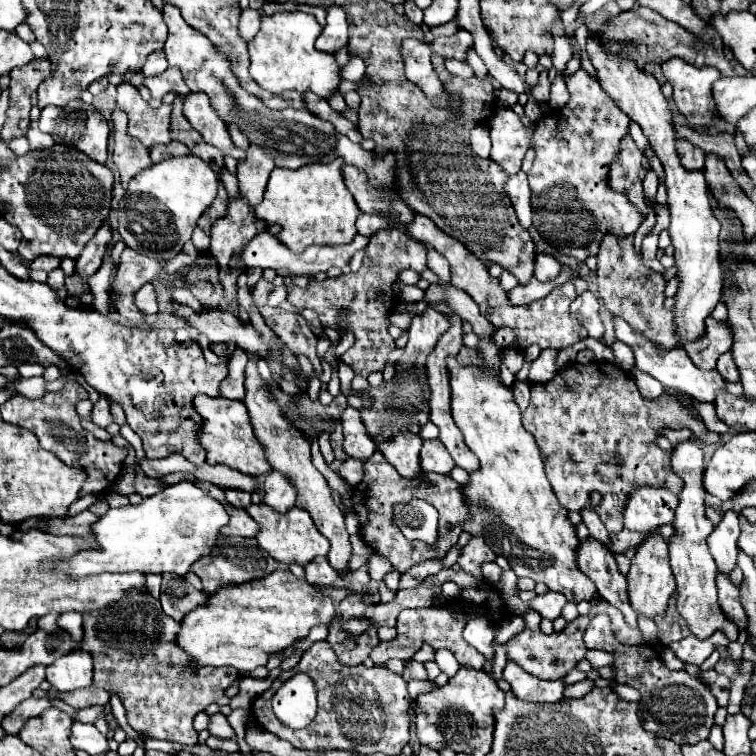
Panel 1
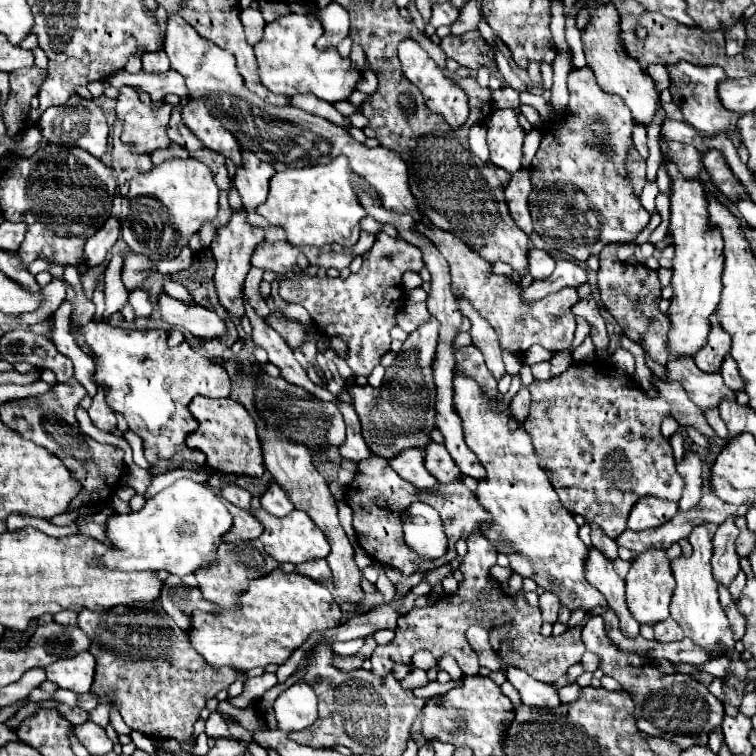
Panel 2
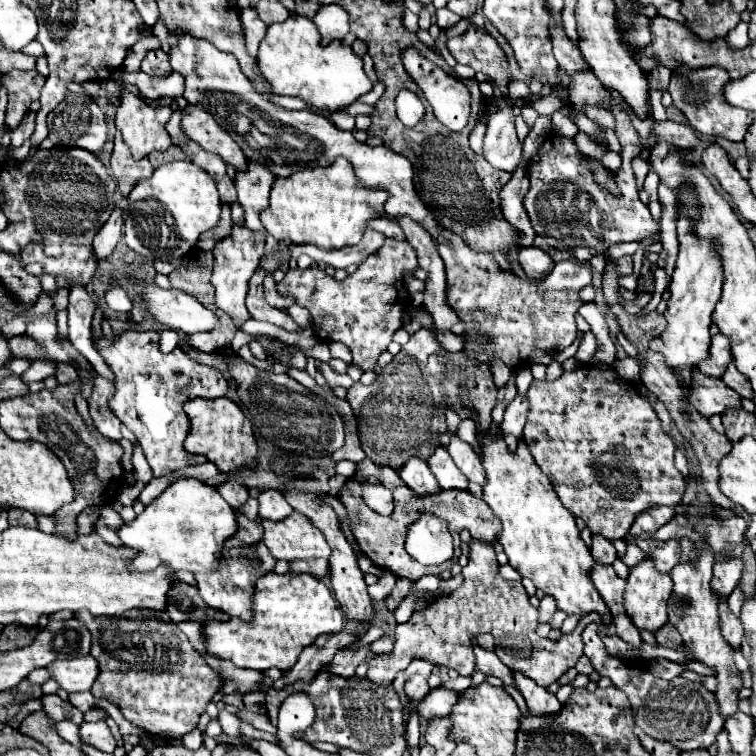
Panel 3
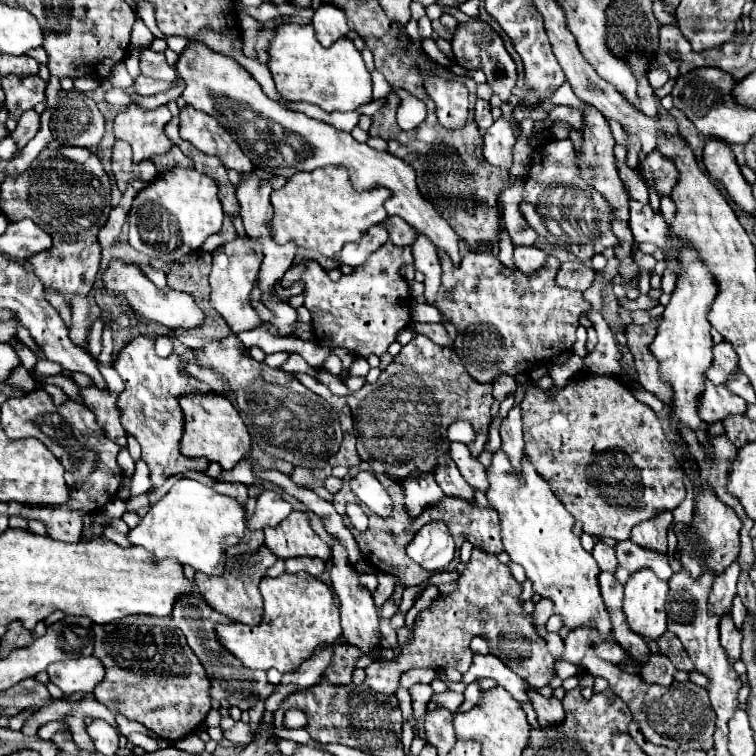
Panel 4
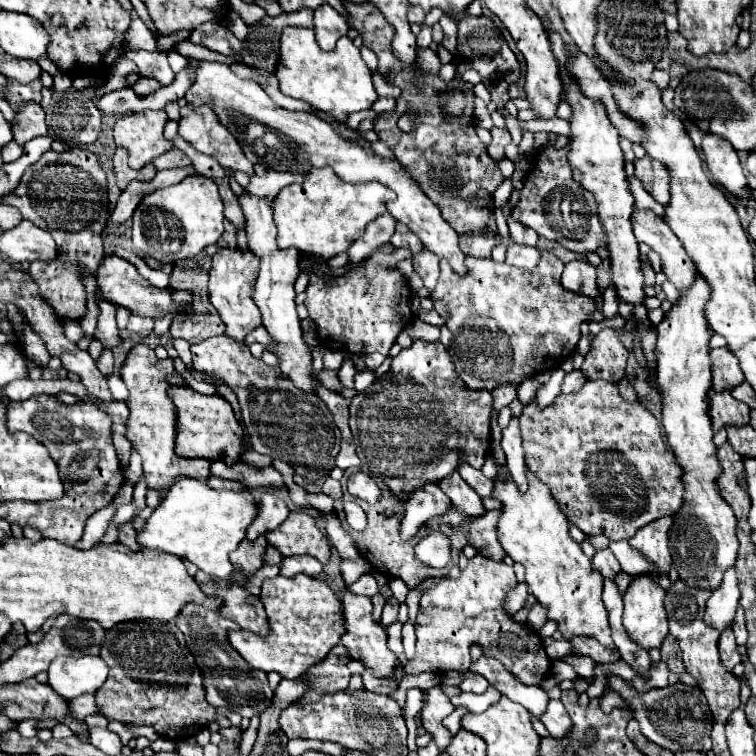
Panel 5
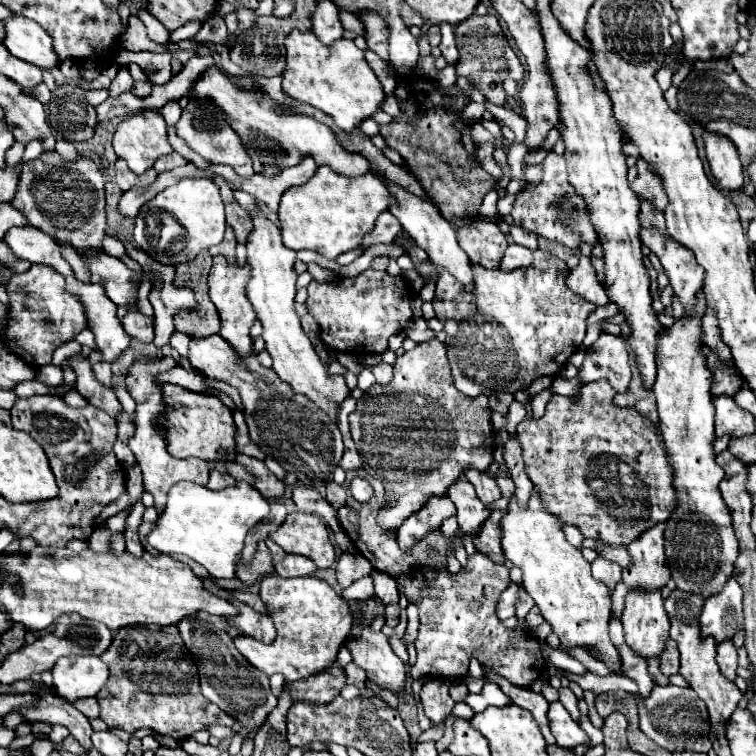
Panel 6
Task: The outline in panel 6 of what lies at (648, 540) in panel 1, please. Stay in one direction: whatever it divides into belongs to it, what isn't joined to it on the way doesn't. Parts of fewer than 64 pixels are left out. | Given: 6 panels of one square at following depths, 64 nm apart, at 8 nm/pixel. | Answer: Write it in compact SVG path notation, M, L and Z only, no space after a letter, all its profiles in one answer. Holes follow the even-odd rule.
M630 590L626 594L626 606L620 620L624 624L624 638L636 654L644 658L662 654L670 630L670 620L662 606L660 590Z

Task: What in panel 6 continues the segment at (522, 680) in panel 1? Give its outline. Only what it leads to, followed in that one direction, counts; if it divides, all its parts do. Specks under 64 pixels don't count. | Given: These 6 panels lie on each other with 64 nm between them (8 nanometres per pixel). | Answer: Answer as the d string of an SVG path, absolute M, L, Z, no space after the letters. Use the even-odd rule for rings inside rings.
M552 702L548 710L548 726L556 738L558 746L576 748L578 744L586 744L588 736L584 730L570 718L568 710L560 702Z

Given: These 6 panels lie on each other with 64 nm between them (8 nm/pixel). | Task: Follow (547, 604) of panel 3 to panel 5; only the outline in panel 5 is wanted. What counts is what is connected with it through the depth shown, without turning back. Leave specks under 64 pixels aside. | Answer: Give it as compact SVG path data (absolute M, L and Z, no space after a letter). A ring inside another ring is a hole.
M536 602L536 604L530 608L528 620L526 620L528 628L532 628L534 632L538 632L538 630L546 624L546 620L548 620L548 616L546 616L546 612L544 612L544 606L542 606L540 602Z

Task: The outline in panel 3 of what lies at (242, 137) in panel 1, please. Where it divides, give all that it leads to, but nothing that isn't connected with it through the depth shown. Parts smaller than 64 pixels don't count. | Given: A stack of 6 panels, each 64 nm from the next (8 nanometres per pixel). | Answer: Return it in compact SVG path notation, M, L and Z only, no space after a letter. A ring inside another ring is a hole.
M248 160L248 170L236 172L234 184L238 190L238 202L244 208L244 224L250 230L266 232L258 218L258 212L268 206L268 194L272 182L274 182L274 174L270 172L270 168L256 160Z

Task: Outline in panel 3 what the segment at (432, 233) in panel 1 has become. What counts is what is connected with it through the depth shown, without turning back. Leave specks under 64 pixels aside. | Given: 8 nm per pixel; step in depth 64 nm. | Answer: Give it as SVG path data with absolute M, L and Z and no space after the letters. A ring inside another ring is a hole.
M444 232L444 236L448 236L448 244L442 244L438 240L434 240L438 244L438 248L442 250L442 260L446 262L446 278L448 278L448 304L458 312L460 320L466 322L466 354L470 358L476 358L480 362L486 362L492 358L492 354L496 354L498 358L502 358L506 362L508 368L524 368L528 366L528 356L534 348L542 348L546 352L560 352L564 348L568 348L574 338L576 338L576 310L580 308L582 300L578 296L578 292L540 292L536 288L536 282L524 282L516 276L512 276L510 272L504 272L498 268L498 262L494 260L492 254L476 254L472 252L464 240L452 232Z

